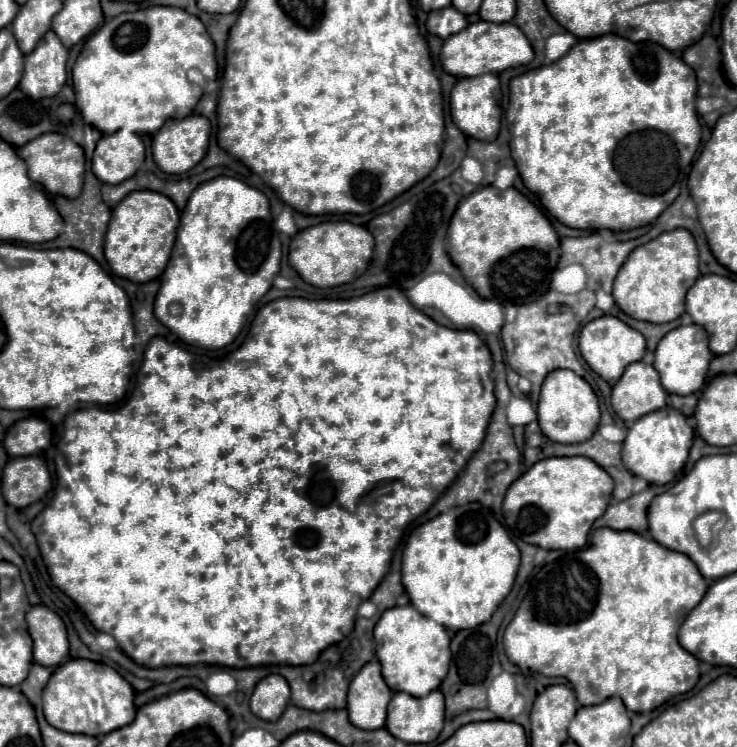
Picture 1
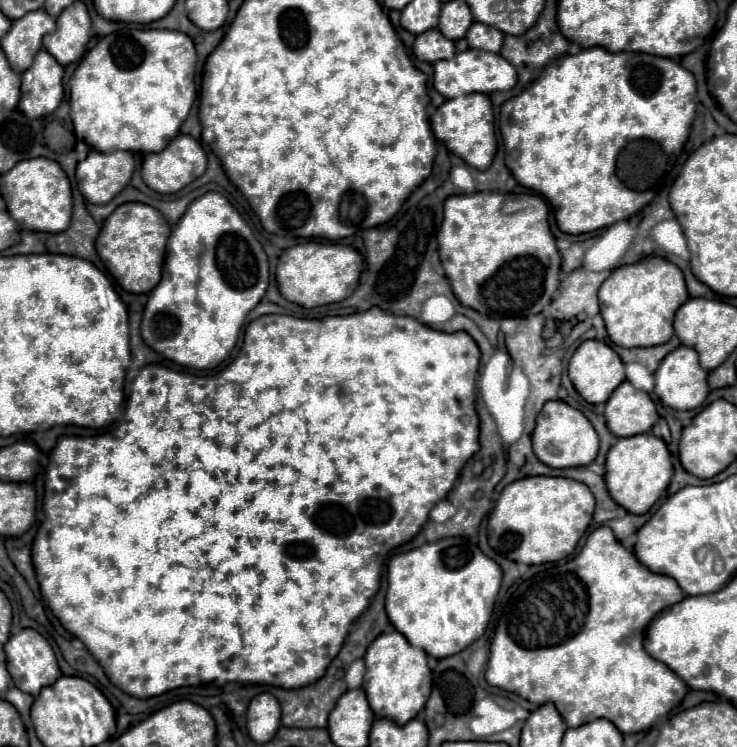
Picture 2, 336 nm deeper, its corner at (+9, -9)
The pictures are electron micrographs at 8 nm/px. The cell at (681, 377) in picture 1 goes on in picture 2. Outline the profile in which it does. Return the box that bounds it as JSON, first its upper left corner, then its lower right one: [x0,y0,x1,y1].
[655,345,709,411]

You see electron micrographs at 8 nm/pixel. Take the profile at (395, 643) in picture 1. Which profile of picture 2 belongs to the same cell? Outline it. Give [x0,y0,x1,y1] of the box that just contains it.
[363,633,431,725]

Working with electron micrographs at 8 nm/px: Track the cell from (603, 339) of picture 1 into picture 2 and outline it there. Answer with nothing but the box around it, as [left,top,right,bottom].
[569,339,625,403]

